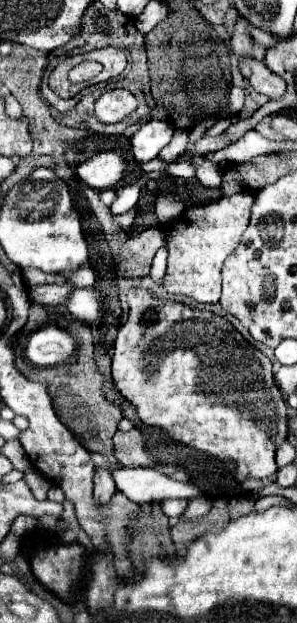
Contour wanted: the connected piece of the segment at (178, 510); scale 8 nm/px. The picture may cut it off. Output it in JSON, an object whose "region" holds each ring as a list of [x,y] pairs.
{"region":[[[185,498],[163,500],[161,506],[163,506],[163,512],[165,512],[167,516],[183,516],[183,512],[185,512],[187,506],[189,506],[189,500],[185,500]]]}

